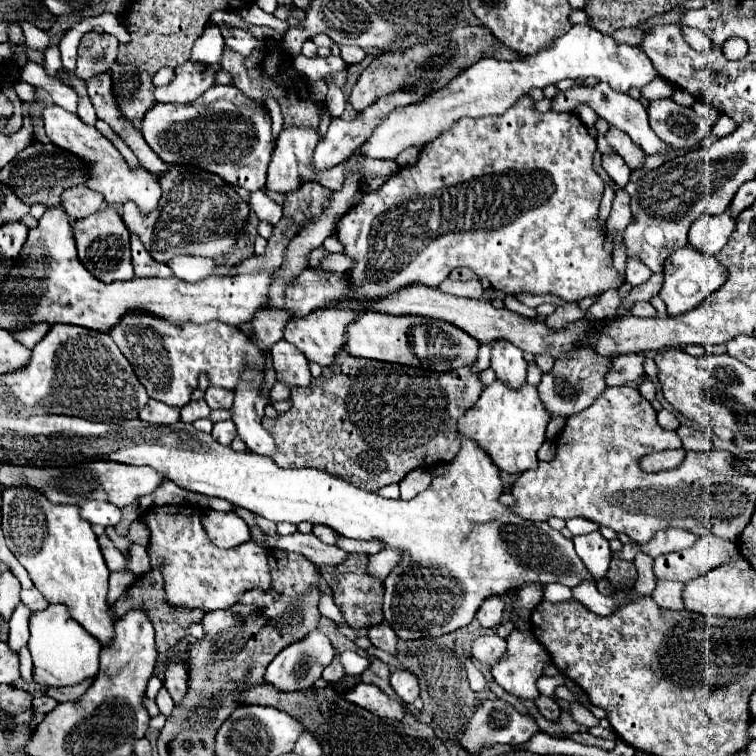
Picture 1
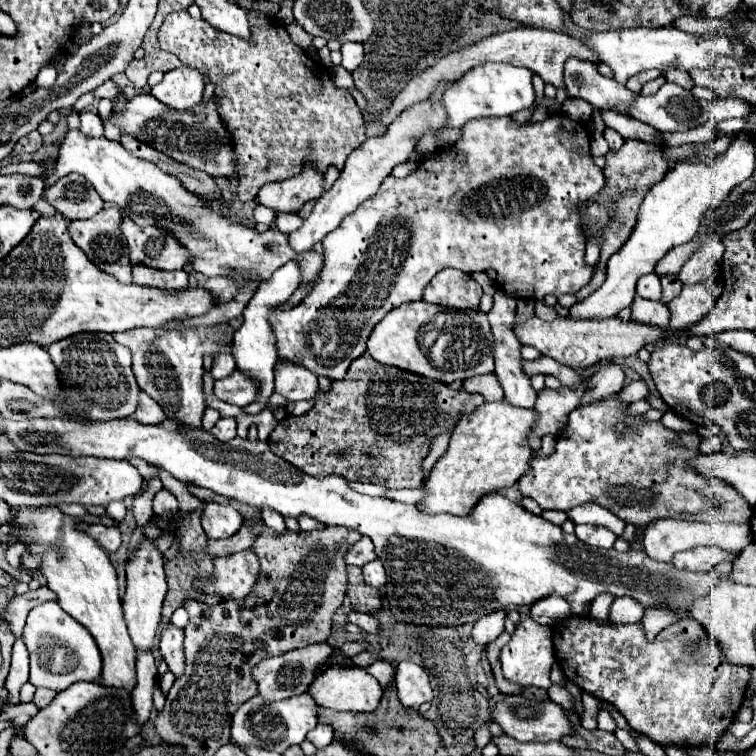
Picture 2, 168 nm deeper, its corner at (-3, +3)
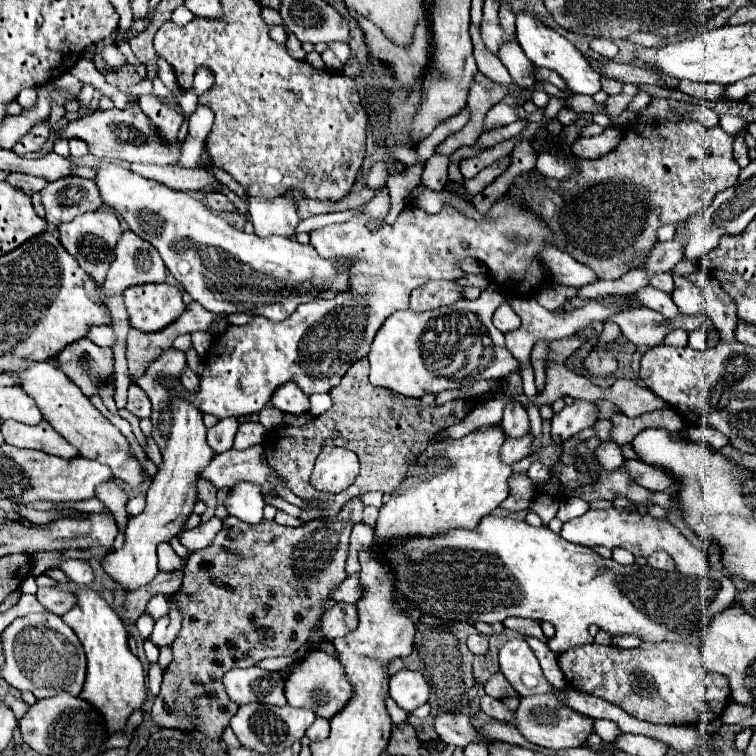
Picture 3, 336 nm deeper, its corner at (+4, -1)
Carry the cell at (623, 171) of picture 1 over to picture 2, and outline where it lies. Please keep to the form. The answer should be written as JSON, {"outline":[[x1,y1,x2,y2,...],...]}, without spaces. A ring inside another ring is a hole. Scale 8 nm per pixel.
{"outline":[[610,128,604,130,604,138,606,138,606,142,608,142,608,146,610,146,612,152,618,152,622,148,622,144,624,144,624,138,618,132,610,130]]}

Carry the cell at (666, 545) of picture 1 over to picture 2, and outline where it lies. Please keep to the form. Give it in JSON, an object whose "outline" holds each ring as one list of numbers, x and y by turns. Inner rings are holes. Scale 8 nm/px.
{"outline":[[656,520,644,528,644,552,658,562,670,562,672,556,680,550,696,548,702,544,712,544,722,550,740,552,752,542,752,532,748,524,704,524,704,522,686,522,686,520]]}

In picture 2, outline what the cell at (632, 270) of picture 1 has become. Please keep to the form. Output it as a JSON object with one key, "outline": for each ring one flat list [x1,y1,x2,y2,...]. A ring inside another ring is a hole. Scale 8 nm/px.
{"outline":[[654,272,640,276,636,284,636,294,646,300,660,300,660,278]]}

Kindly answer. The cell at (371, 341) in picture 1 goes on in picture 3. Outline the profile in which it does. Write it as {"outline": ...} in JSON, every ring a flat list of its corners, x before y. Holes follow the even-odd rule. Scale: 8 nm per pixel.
{"outline":[[491,282,475,302,459,300,453,306,421,314,411,310,391,314,371,344,369,382,401,396,421,398,423,394,467,388,479,380,501,380,515,372,519,362,505,348,503,332,491,322,501,302,505,296]]}

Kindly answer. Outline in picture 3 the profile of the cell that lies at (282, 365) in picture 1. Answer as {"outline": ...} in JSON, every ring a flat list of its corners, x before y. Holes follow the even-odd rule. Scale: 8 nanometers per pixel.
{"outline":[[289,382,283,388,277,388,277,392,271,398,271,404,281,410,281,412,289,412,289,414,305,414,309,412,309,396,305,396,297,384]]}

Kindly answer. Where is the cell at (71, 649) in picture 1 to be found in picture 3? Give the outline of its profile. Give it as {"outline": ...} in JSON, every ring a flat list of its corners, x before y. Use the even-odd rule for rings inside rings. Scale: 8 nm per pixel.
{"outline":[[51,612,25,614,15,618,1,632,5,664,1,678,19,692,31,692,37,700,69,692,79,696,85,682,85,652,75,632]]}

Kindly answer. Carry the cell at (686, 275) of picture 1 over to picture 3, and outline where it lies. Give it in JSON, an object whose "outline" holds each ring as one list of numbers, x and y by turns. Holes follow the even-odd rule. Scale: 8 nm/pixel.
{"outline":[[673,330,673,332,669,332,665,336,665,344,667,346,677,346,677,348,687,346,687,332,685,330]]}

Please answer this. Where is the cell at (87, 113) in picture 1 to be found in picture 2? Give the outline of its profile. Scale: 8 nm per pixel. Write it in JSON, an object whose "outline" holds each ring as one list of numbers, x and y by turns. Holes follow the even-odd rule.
{"outline":[[80,112,80,130,86,136,102,136,104,128,102,128,102,120,98,114,94,112]]}

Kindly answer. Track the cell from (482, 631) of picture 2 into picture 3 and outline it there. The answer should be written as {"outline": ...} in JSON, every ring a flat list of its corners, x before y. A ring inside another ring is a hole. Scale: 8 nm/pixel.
{"outline":[[471,634,467,638,467,646,473,654,487,654,487,648,489,648,489,642,483,634]]}

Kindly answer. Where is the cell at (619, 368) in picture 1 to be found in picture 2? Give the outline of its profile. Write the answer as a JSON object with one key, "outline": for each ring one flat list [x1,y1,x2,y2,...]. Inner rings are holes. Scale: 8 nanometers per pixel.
{"outline":[[602,364,600,370,590,378,588,390,584,394,582,404,590,404,596,400,604,400,606,396,612,396,624,388,624,368,620,364]]}

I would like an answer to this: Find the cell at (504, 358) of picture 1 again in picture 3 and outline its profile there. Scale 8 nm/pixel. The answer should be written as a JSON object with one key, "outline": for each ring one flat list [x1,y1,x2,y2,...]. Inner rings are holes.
{"outline":[[517,402,507,404,507,408,505,408,505,412,503,412,501,428,505,430,505,436,507,436,507,438,521,438,521,436,529,434,527,410,525,410,521,404,517,404]]}

